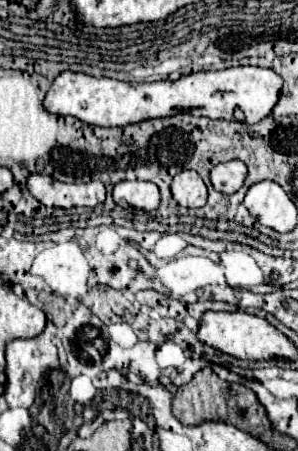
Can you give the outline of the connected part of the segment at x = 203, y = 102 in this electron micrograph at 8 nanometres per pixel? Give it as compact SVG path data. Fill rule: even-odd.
M230 67L224 71L200 71L178 81L158 83L124 83L106 77L92 77L84 73L60 73L46 93L44 107L50 113L72 115L84 123L100 127L126 127L144 119L172 117L176 113L202 109L210 119L236 119L240 111L246 123L258 123L274 109L282 89L282 77L272 69L262 67Z

